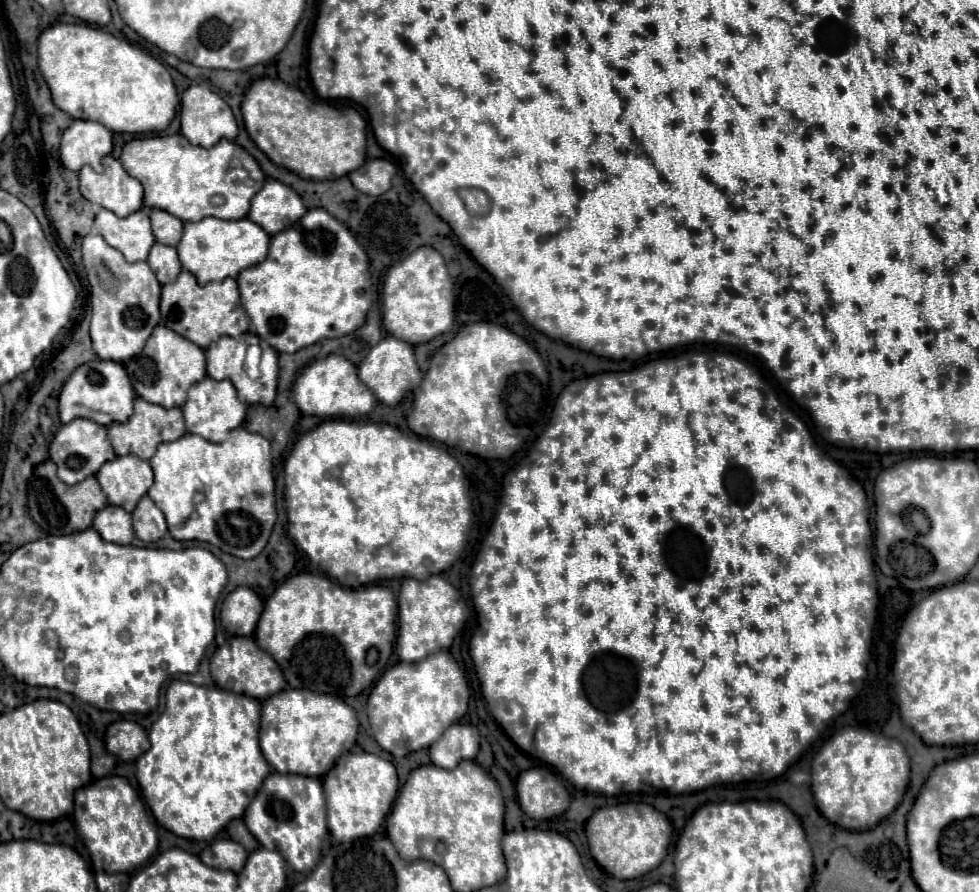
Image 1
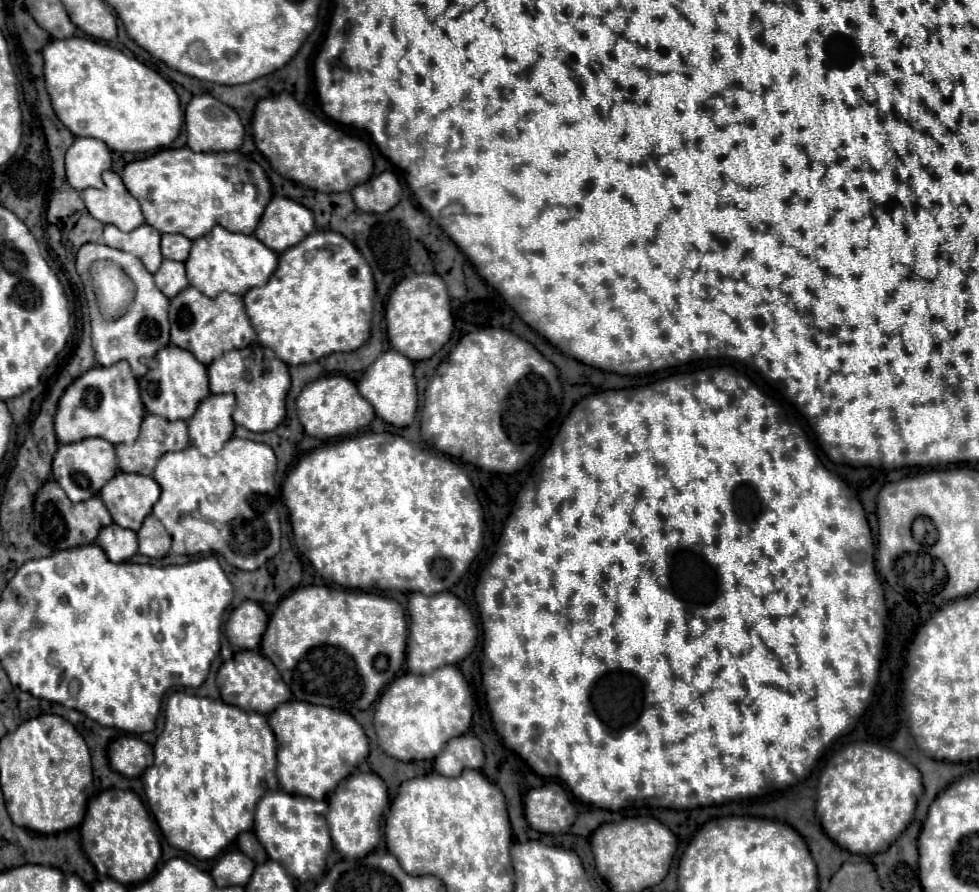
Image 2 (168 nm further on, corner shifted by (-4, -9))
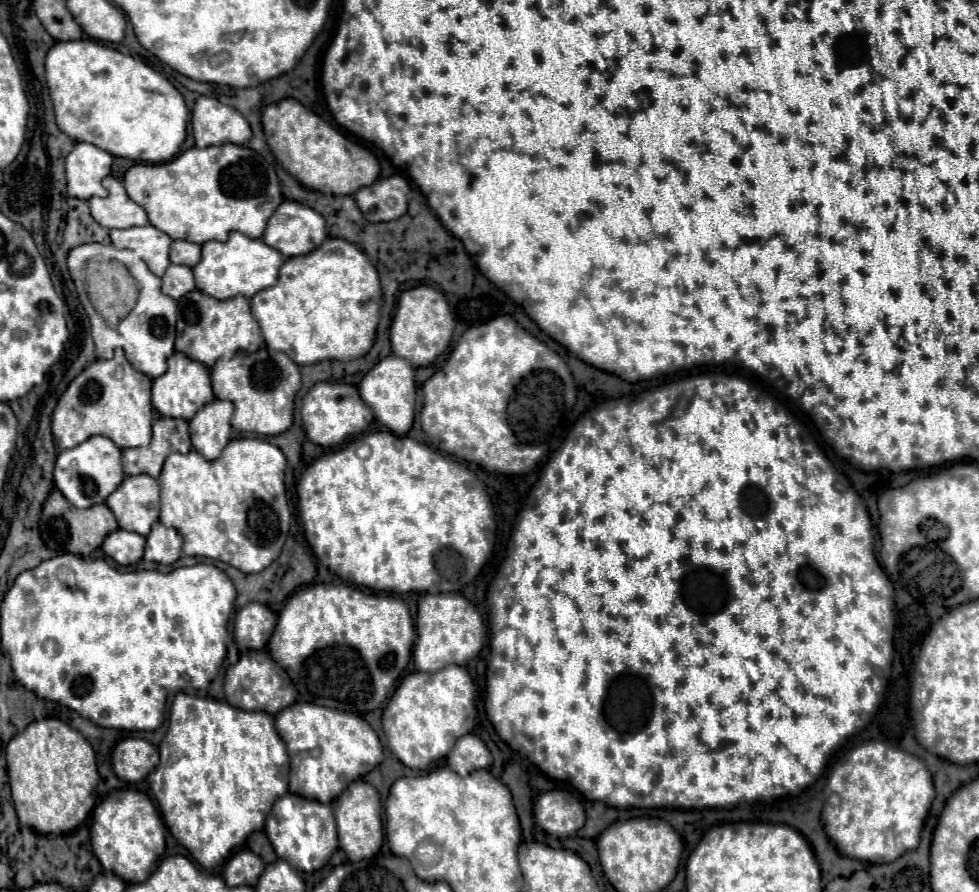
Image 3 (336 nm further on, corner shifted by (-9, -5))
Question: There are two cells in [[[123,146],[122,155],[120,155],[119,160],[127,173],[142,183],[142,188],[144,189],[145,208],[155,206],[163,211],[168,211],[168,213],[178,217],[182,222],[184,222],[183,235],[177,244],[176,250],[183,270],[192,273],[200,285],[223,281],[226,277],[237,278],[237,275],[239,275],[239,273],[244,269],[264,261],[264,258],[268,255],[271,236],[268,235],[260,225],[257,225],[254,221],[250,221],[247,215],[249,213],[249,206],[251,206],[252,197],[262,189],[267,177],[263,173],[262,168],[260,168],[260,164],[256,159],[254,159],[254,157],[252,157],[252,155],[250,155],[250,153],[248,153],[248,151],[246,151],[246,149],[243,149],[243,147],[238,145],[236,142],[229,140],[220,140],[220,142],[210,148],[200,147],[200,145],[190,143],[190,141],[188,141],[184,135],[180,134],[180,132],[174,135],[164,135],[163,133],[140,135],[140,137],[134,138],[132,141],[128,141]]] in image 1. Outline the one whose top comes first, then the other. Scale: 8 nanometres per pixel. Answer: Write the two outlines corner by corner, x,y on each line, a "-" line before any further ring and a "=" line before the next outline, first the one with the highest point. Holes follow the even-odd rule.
176,133
140,135
123,145
119,160
131,177
142,183
144,206
155,206
182,222
205,217
241,219
249,213
251,199
262,189
266,175
260,164
236,142
220,140
206,148
194,145
=
248,216
241,219
205,217
201,221
184,222
183,235
176,250
183,270
192,273
200,285
205,285
223,281
226,277
237,278
244,269
264,261
270,239
271,236

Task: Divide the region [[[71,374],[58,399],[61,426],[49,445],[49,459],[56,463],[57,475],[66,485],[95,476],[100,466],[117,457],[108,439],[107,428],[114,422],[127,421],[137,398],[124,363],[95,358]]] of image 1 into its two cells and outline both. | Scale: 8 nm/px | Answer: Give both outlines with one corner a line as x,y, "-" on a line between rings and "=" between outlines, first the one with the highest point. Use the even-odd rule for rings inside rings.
95,358
77,367
61,389
58,411
61,424
83,417
108,428
114,422
127,421
133,412
137,393
124,363
=
83,417
61,424
49,445
49,459
56,463
57,475
66,485
74,485
84,481
86,477
95,476
100,466
116,457
116,452
108,439
107,428

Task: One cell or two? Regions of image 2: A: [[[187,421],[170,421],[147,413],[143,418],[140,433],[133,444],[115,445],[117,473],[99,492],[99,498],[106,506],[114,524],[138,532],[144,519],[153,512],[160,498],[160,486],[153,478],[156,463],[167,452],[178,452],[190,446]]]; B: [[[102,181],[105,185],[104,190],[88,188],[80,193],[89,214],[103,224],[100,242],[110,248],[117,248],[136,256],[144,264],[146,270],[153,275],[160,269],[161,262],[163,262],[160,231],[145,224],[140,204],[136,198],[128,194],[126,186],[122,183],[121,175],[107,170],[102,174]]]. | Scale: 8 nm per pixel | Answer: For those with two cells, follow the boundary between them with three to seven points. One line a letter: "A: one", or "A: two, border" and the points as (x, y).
A: two, border (118, 470), (141, 473), (152, 477)
B: two, border (144, 223), (130, 230), (122, 230), (110, 223), (103, 225)

